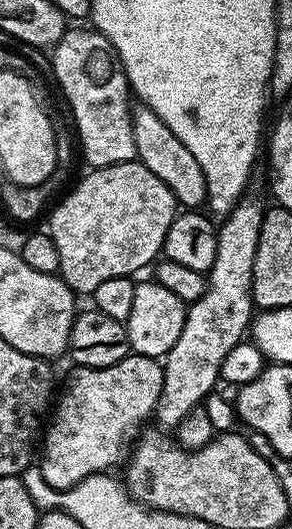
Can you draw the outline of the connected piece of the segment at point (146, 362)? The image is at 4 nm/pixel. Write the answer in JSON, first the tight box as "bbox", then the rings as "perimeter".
{"bbox":[39,354,162,491],"perimeter":[[[130,354],[106,368],[72,369],[65,389],[56,397],[39,448],[39,465],[49,486],[67,491],[88,475],[108,473],[116,464],[126,463],[131,445],[146,427],[145,419],[154,415],[159,402],[162,365],[160,359]]]}

